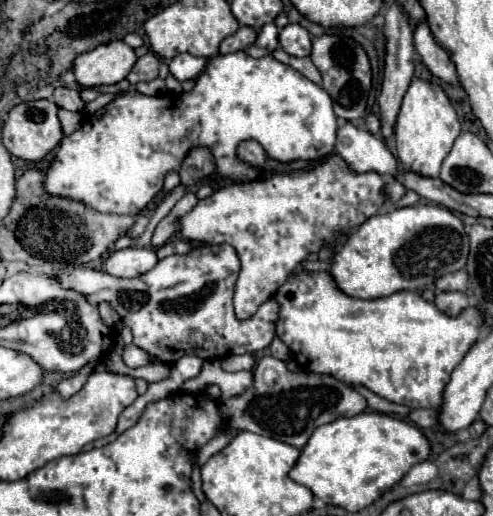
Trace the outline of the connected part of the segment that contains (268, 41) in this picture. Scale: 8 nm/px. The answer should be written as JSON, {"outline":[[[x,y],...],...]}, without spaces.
{"outline":[[[274,22],[266,24],[260,34],[258,34],[258,40],[256,40],[256,46],[260,48],[266,48],[268,52],[274,52],[278,48],[278,30],[274,26]]]}

